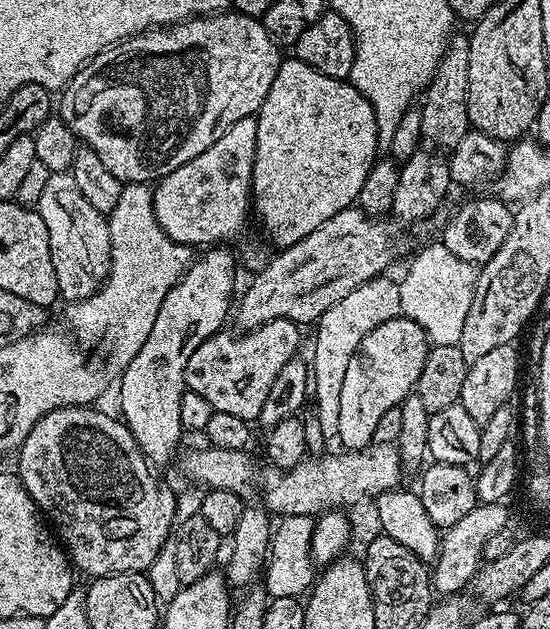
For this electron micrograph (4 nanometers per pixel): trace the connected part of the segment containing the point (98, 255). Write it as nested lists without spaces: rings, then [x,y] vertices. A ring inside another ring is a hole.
[[[73,171],[52,172],[40,194],[36,210],[48,226],[52,266],[56,266],[59,297],[66,302],[89,300],[110,272],[110,222],[76,186]]]

